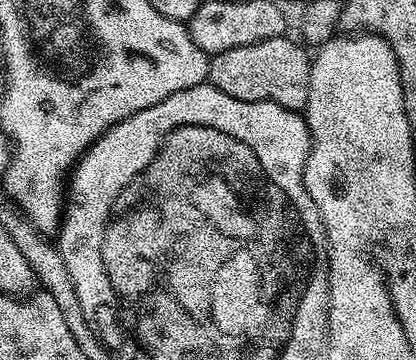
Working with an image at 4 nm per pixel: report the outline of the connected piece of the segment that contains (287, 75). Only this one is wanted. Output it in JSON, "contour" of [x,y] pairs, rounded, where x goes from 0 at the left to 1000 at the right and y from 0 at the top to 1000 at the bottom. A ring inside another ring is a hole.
{"contour":[[[702,103],[620,114],[611,125],[582,125],[512,153],[500,181],[498,228],[553,269],[572,269],[572,281],[639,281],[728,311],[750,244],[752,167],[738,153],[740,142],[709,114]]]}

